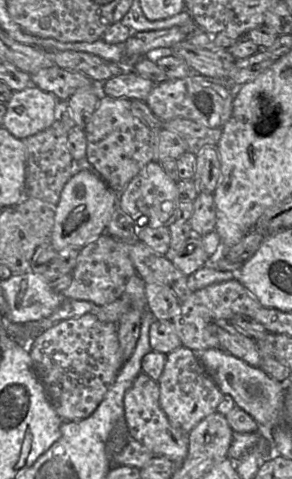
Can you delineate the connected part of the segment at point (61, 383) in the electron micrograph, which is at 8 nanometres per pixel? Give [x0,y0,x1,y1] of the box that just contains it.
[28,313,125,421]

